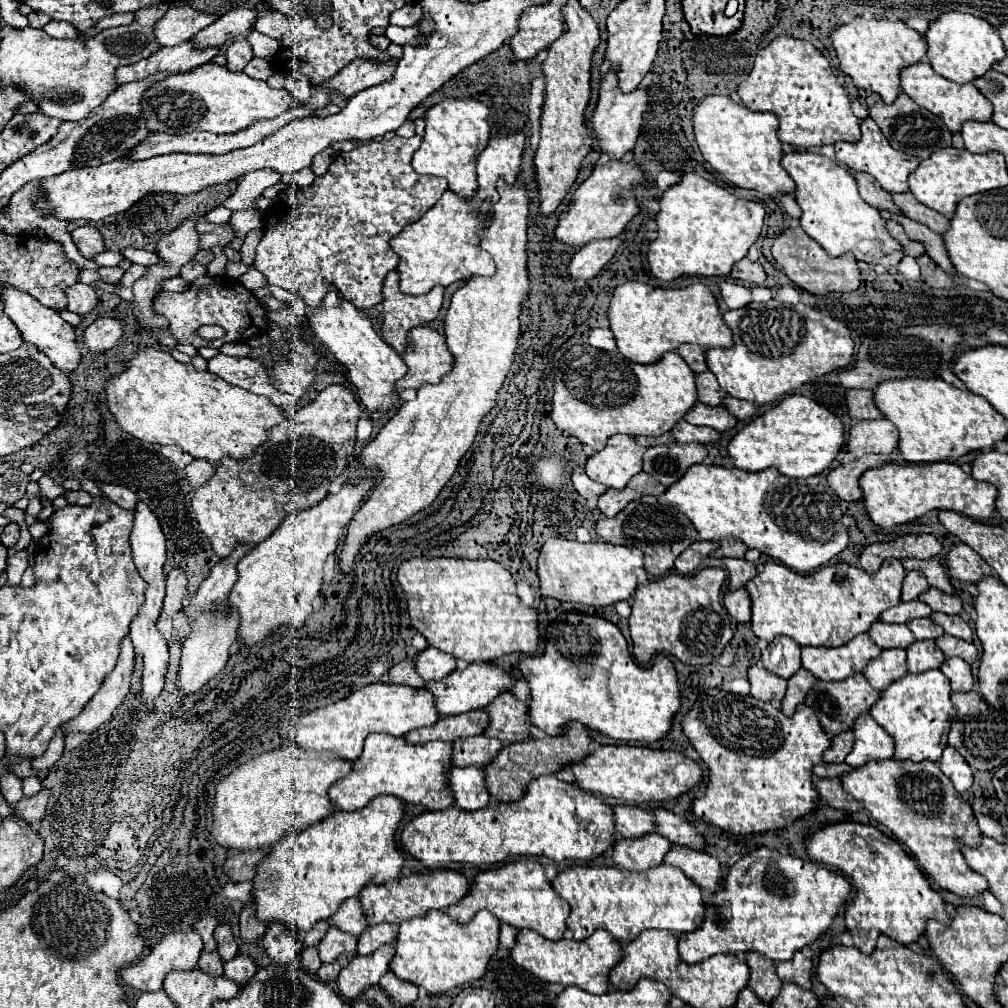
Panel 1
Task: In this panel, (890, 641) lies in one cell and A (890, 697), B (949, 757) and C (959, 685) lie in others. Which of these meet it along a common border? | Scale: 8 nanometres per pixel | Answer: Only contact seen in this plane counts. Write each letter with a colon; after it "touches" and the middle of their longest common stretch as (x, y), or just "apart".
A: apart
B: apart
C: apart

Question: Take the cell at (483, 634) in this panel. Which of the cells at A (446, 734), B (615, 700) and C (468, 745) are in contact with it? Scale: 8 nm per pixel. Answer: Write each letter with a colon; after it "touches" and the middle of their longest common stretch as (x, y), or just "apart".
A: apart
B: touches (531, 654)
C: apart

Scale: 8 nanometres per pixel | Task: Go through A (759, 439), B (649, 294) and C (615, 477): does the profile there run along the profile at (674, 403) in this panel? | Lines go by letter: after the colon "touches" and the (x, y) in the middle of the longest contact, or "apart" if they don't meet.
A: apart
B: touches (644, 363)
C: touches (614, 435)

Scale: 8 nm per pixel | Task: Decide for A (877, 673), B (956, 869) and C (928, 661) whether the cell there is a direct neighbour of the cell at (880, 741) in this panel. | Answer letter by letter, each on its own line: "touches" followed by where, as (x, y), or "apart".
A: apart
B: touches (875, 761)
C: apart

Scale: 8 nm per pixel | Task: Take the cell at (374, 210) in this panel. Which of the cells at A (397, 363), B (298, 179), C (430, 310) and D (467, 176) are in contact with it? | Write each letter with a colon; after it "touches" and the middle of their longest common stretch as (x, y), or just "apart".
A: touches (339, 300)
B: touches (311, 184)
C: touches (383, 286)
D: touches (426, 174)

